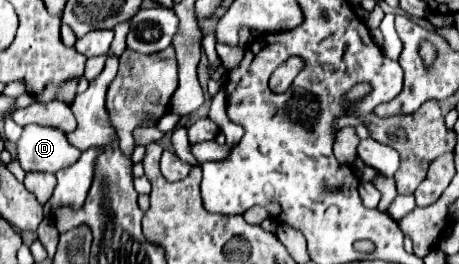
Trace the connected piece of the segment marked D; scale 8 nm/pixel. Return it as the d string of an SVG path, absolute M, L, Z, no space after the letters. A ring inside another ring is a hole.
M28 124L16 146L16 156L26 172L58 172L80 158L80 150L72 146L66 132L54 126Z

